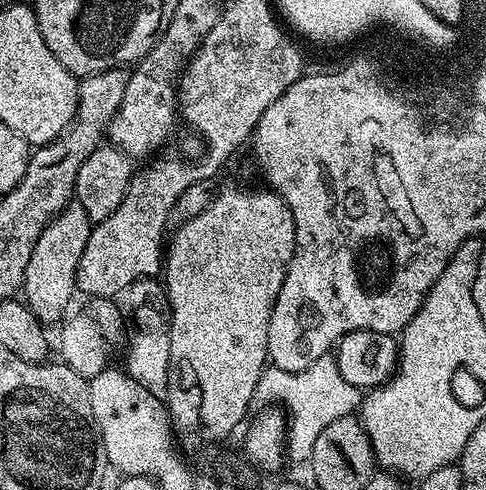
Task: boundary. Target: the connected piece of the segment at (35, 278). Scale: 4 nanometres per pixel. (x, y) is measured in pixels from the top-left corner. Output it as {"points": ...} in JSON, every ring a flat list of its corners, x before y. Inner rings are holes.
{"points":[[71,202,52,218,52,222,48,222,44,234,36,238,36,250,32,250,32,258,28,258,21,291,26,292,24,303,44,326,57,325,67,315,66,307,76,296,76,270,80,254,84,254,84,246,88,246,91,227,92,221,88,214,84,214,84,206]]}

